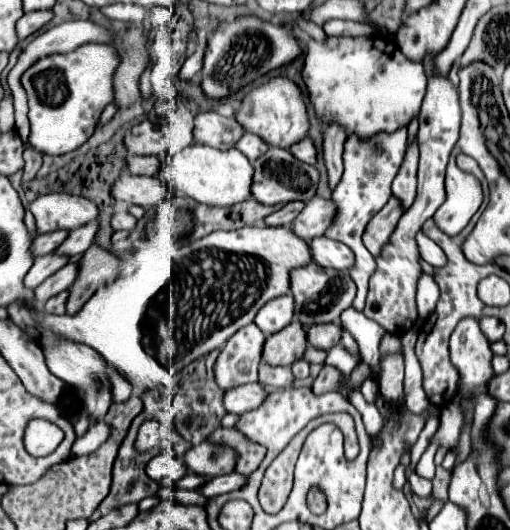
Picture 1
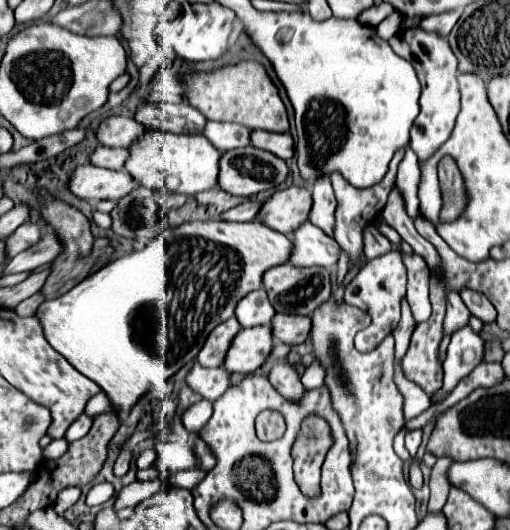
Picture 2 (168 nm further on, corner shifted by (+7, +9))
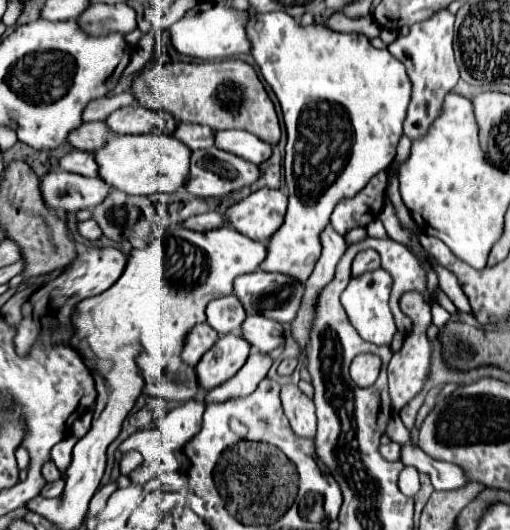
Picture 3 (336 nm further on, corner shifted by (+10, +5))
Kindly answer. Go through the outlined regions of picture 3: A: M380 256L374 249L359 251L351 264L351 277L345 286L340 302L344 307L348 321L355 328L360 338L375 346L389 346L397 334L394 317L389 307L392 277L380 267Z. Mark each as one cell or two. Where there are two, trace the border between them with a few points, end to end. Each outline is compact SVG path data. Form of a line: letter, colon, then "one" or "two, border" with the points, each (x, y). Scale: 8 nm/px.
A: two, border (381, 267), (366, 271), (351, 277)

